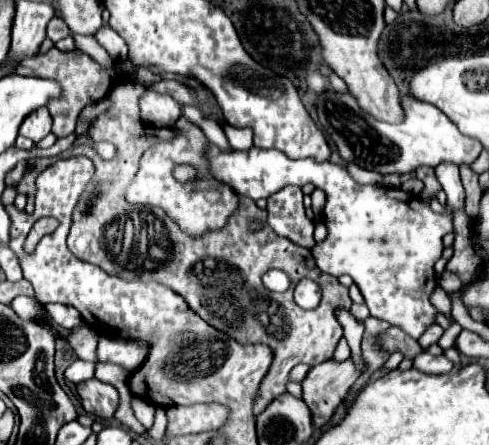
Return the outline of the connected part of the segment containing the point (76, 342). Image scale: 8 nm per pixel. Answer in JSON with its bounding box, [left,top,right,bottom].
[67,322,99,362]

